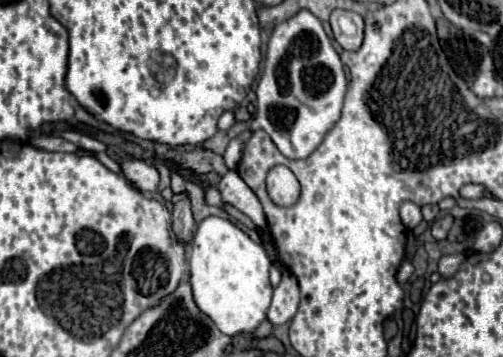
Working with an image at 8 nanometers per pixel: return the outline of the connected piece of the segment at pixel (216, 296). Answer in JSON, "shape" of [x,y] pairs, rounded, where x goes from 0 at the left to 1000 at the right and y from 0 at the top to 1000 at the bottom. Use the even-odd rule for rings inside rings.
{"shape":[[[429,602],[402,613],[382,669],[374,737],[386,843],[445,938],[501,933],[529,894],[541,843],[541,798],[533,782],[537,725],[525,692],[501,675],[461,619]]]}

